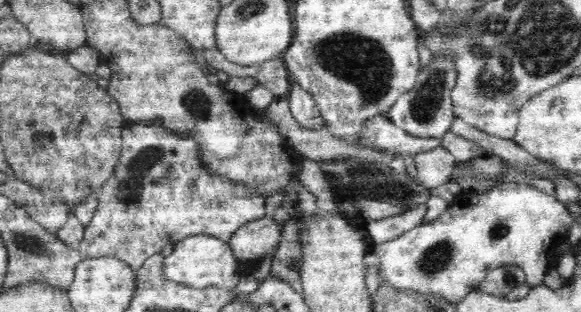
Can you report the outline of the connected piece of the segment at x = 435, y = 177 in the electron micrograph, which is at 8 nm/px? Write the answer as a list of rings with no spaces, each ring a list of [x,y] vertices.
[[[438,146],[428,152],[414,154],[412,158],[417,167],[416,180],[422,186],[431,189],[450,181],[450,172],[456,160],[444,147]]]

